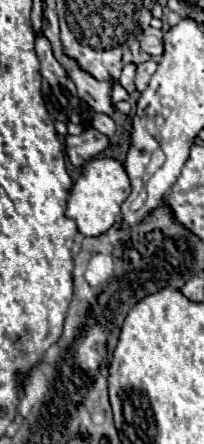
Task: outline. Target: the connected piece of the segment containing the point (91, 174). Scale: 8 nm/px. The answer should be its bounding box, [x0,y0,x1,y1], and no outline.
[67,157,131,235]

